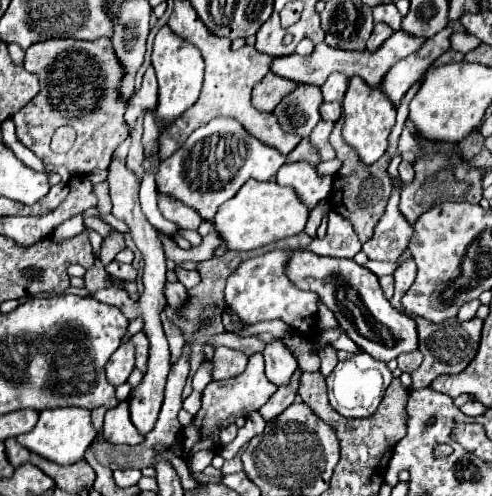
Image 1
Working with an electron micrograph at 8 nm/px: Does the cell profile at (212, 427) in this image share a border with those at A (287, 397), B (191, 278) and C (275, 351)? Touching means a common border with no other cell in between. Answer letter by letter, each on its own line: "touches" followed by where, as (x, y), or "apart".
A: touches (268, 399)
B: apart
C: touches (264, 372)

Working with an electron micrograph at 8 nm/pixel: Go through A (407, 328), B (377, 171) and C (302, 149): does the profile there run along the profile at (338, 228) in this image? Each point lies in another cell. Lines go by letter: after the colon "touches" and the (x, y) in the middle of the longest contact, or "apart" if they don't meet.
A: touches (323, 255)
B: touches (350, 222)
C: apart

